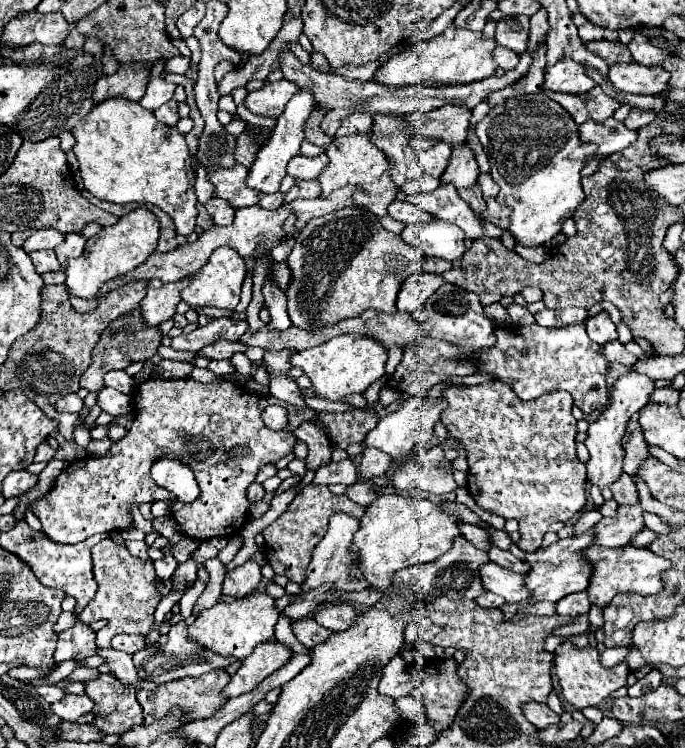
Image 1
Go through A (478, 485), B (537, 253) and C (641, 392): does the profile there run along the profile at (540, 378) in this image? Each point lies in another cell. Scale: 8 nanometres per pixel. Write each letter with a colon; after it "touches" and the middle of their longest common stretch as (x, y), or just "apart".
A: touches (536, 396)
B: apart
C: touches (607, 403)

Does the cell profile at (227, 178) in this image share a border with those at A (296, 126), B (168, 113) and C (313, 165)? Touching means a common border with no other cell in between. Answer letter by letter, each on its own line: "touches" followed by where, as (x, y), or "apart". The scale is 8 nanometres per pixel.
A: touches (249, 186)
B: apart
C: apart

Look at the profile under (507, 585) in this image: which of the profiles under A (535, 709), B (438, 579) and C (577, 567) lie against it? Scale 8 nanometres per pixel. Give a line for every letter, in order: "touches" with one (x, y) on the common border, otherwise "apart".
A: apart
B: touches (480, 575)
C: touches (528, 588)

